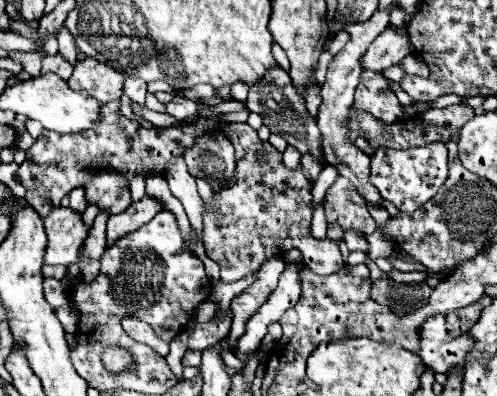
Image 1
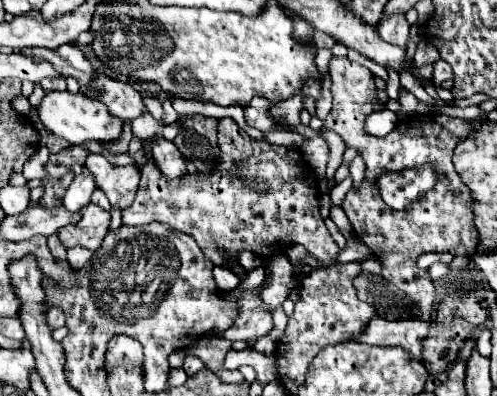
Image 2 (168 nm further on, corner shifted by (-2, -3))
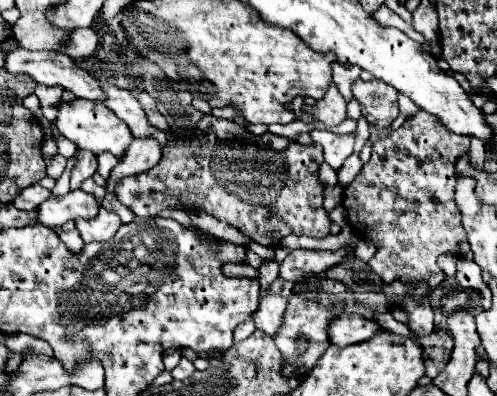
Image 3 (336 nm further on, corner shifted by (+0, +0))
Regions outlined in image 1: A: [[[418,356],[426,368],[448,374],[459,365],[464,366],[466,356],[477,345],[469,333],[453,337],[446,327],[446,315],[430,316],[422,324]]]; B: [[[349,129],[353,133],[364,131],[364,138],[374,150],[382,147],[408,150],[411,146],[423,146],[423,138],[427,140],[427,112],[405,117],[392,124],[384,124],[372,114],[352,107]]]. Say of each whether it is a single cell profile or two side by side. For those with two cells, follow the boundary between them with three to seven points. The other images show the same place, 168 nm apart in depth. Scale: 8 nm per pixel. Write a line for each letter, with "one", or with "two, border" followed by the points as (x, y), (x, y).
A: one
B: one

